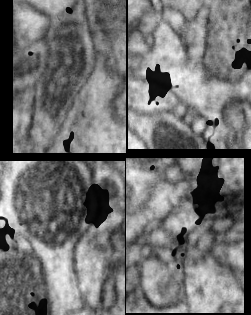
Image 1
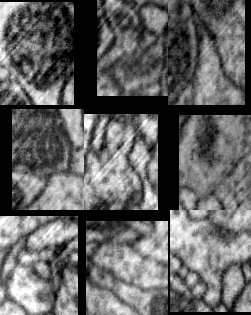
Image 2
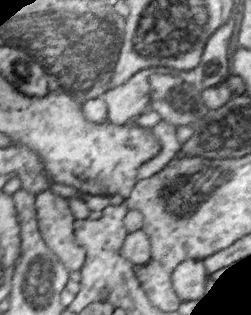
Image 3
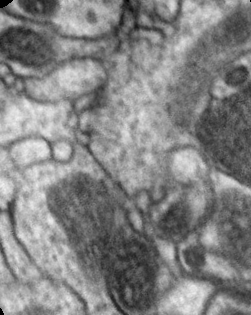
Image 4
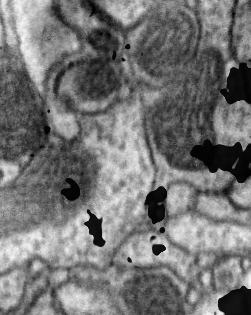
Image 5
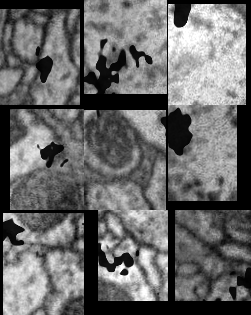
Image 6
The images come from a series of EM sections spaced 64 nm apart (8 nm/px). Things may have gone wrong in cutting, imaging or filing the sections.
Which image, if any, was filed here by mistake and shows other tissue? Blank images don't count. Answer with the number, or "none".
6

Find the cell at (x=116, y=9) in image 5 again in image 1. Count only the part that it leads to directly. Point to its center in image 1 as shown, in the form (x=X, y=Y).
(x=54, y=1)

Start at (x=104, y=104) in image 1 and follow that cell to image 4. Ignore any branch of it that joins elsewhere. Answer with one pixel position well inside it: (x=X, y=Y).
(x=65, y=214)

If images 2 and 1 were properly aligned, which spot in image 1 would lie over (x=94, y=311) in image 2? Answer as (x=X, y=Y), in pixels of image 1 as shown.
(x=210, y=297)

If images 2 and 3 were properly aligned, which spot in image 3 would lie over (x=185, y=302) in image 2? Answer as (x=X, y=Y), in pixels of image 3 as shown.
(x=47, y=296)

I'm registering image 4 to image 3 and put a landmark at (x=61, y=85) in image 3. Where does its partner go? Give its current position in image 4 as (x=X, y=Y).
(x=210, y=110)

